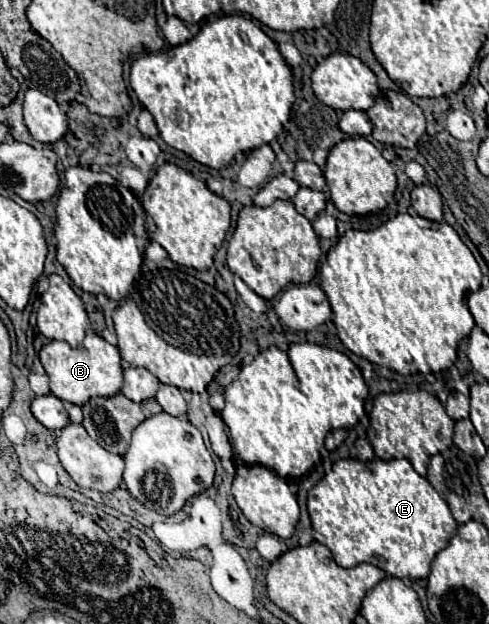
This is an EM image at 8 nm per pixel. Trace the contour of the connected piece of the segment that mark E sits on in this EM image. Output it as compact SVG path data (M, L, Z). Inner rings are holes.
M374 458L370 462L360 460L338 460L310 492L308 492L308 512L312 520L314 540L328 546L336 564L342 568L354 568L358 564L374 564L390 576L404 580L424 580L430 574L430 564L444 546L456 534L456 520L450 514L448 504L440 498L440 494L430 486L426 478L422 478L412 464L402 460L380 460Z

